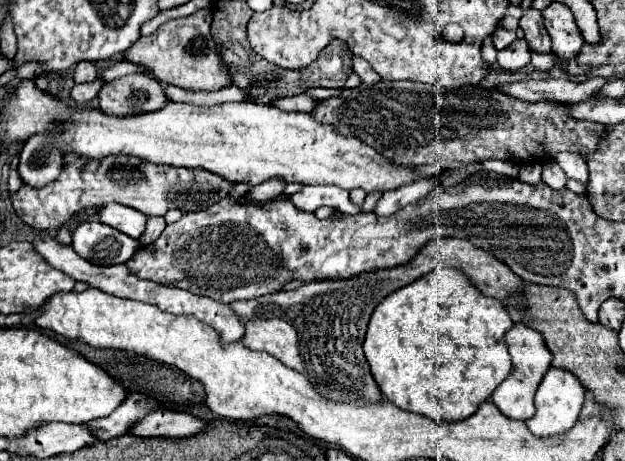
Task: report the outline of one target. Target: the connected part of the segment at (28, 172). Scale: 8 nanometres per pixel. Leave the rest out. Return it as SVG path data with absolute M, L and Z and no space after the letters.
M36 134L24 144L18 164L18 174L24 184L32 188L44 188L60 176L62 168L64 152L54 146L54 136Z

